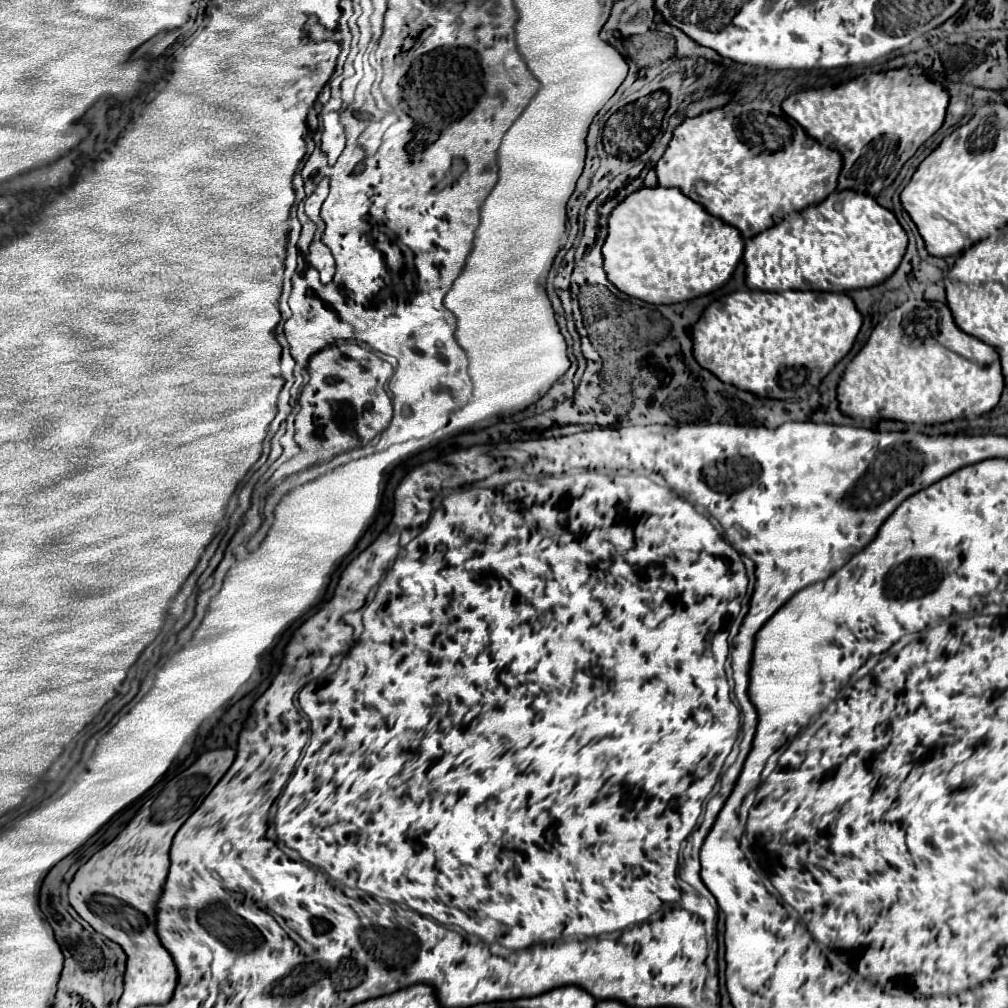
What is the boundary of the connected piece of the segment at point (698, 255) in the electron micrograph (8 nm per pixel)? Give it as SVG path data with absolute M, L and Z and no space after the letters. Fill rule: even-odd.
M661 186L641 188L617 204L609 216L609 236L603 244L605 274L627 296L649 304L677 304L719 290L741 260L743 246L743 238L733 226L713 218L697 202L683 196L681 190Z

